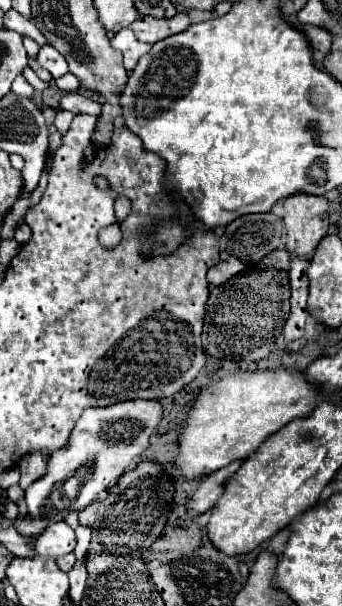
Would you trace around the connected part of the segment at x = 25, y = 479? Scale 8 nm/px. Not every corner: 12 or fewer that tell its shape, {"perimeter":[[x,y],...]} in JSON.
{"perimeter":[[26,454],[18,462],[20,488],[44,476],[48,454]]}

